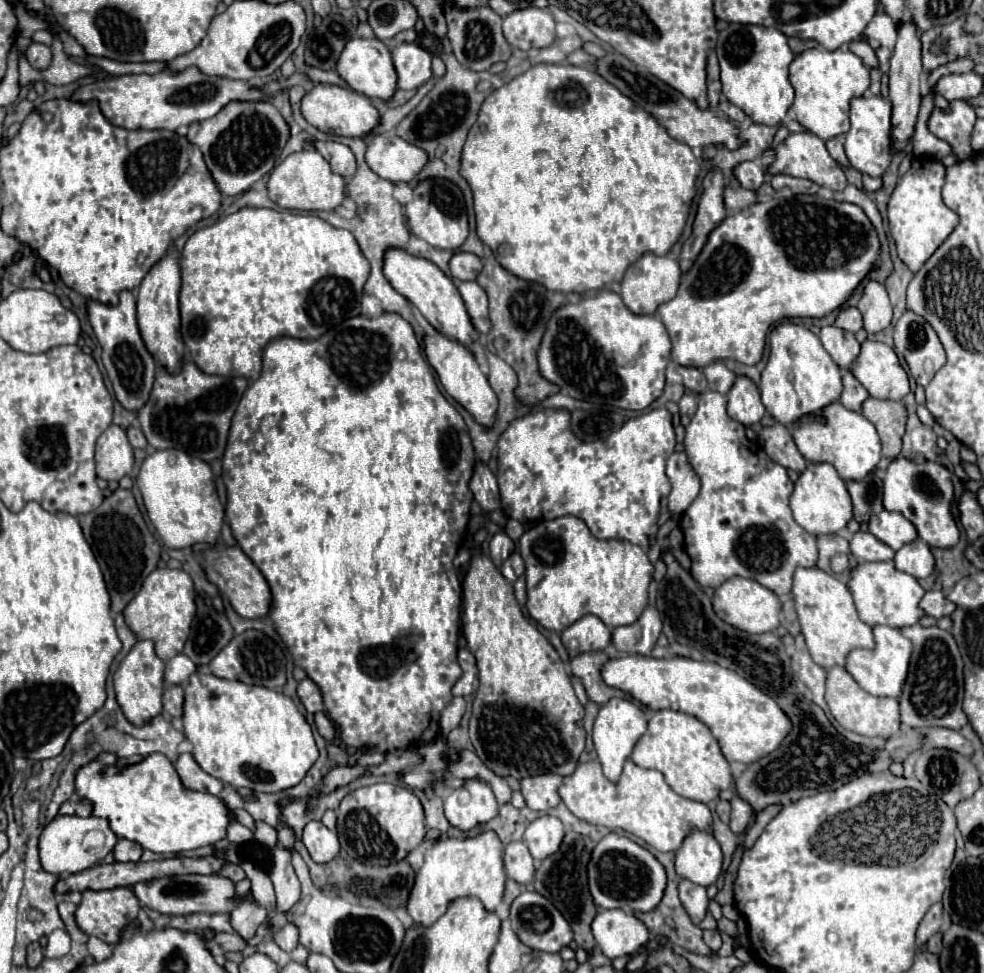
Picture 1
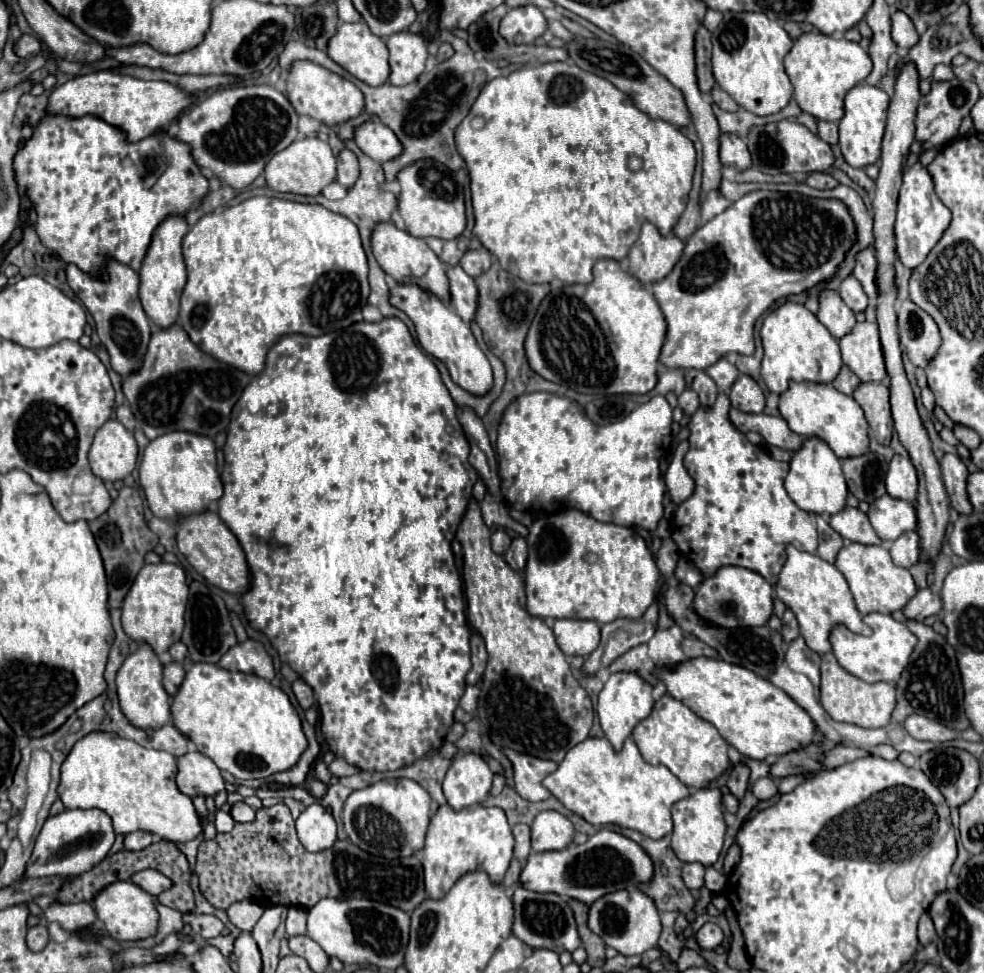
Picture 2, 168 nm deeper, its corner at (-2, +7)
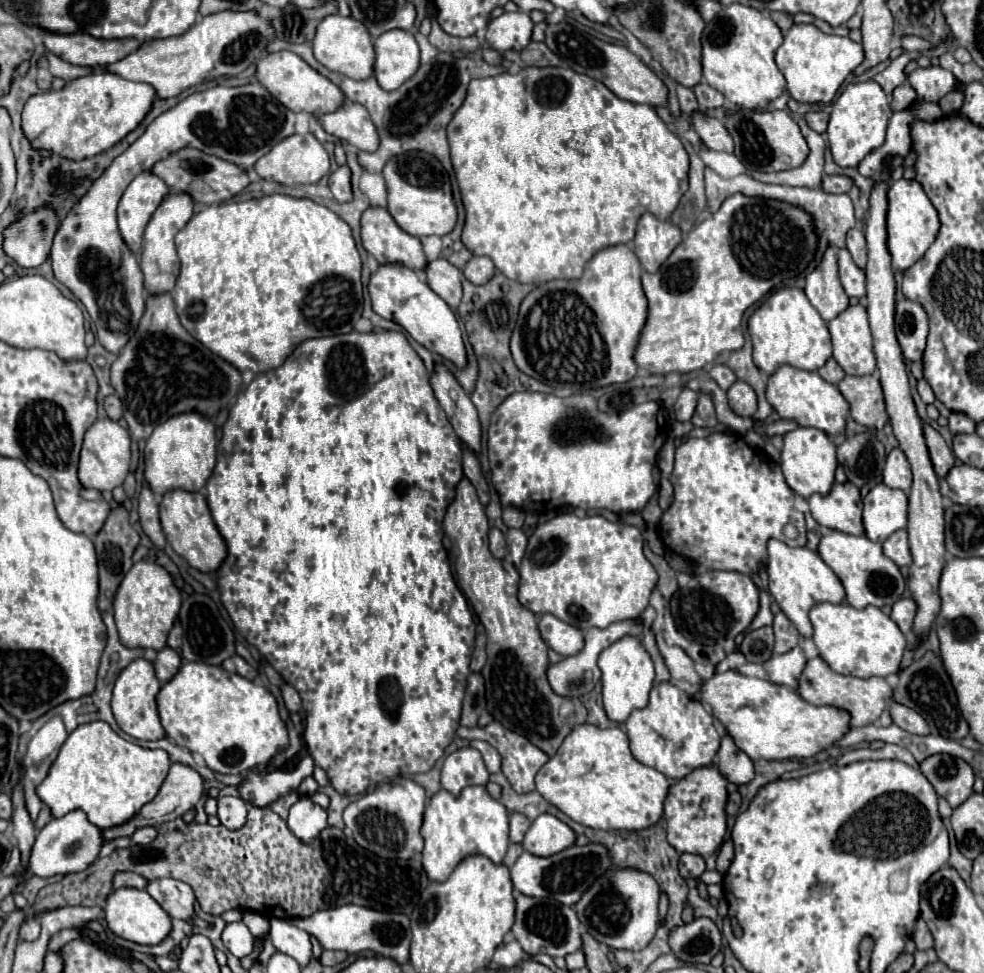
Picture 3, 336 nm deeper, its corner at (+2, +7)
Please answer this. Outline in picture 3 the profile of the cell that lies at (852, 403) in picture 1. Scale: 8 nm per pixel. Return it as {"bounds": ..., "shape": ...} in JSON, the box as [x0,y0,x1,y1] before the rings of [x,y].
{"bounds":[817,359,845,385],"shape":[[[829,359],[817,373],[819,373],[825,381],[829,381],[829,383],[833,383],[833,385],[837,385],[837,383],[845,377],[843,369],[839,367],[839,363],[837,363],[835,359]]]}

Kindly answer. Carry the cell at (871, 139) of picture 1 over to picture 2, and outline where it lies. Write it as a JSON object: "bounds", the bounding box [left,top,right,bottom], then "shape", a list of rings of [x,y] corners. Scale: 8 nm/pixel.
{"bounds":[839,85,889,167],"shape":[[[855,85],[845,97],[845,115],[839,121],[839,147],[845,161],[851,167],[867,167],[879,161],[881,157],[881,141],[887,121],[887,107],[889,95],[873,85]]]}

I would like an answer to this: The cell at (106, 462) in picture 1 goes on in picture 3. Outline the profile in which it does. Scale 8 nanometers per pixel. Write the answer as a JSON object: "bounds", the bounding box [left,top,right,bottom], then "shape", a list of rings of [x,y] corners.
{"bounds":[79,419,131,491],"shape":[[[97,419],[85,433],[81,459],[79,459],[79,481],[83,487],[89,487],[89,489],[113,491],[115,487],[123,485],[129,473],[129,459],[131,459],[129,431],[123,429],[117,421]]]}

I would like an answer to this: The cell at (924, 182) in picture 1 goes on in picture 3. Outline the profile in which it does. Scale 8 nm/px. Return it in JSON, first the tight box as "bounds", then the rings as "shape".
{"bounds":[887,179,941,271],"shape":[[[899,179],[893,185],[889,185],[887,191],[887,249],[891,253],[891,265],[897,271],[909,269],[915,261],[923,257],[923,253],[929,249],[929,245],[935,241],[937,231],[941,227],[939,215],[935,207],[931,205],[929,197],[925,195],[923,187],[913,179]]]}

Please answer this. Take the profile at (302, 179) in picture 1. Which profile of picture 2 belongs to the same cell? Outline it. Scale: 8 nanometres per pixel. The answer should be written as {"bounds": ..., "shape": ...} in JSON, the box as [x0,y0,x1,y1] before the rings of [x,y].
{"bounds":[265,137,337,195],"shape":[[[305,137],[293,141],[287,149],[279,151],[265,167],[267,185],[277,193],[293,193],[293,195],[319,195],[329,183],[337,177],[335,173],[335,155],[331,147],[319,137]]]}

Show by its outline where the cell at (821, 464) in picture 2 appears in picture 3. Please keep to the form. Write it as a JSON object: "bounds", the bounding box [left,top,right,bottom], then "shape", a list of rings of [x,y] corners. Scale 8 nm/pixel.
{"bounds":[779,427,837,497],"shape":[[[797,427],[791,433],[783,435],[783,449],[781,449],[781,459],[779,465],[783,469],[787,485],[799,493],[801,497],[809,497],[813,493],[827,495],[835,483],[835,469],[837,469],[837,459],[835,459],[835,445],[827,433],[815,427]]]}

